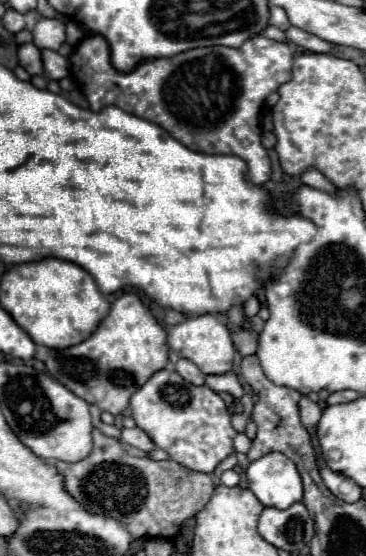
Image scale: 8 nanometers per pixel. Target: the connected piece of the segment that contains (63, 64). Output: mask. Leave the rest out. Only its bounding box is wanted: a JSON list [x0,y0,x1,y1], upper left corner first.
[42,49,70,79]

